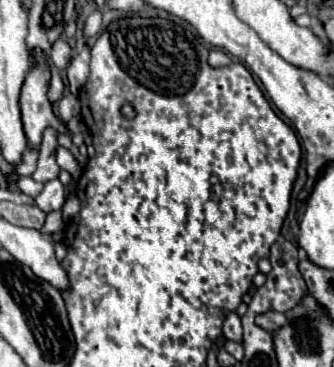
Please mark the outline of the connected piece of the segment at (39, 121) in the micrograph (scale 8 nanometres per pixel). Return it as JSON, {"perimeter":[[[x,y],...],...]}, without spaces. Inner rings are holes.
{"perimeter":[[[34,53],[34,55],[36,55],[38,65],[34,69],[30,69],[30,73],[24,79],[22,91],[20,91],[22,127],[24,127],[30,149],[38,149],[46,125],[54,125],[57,131],[71,135],[66,125],[56,117],[50,101],[46,101],[46,89],[48,89],[48,81],[50,81],[50,71],[46,65],[46,59],[42,57],[42,53]]]}

